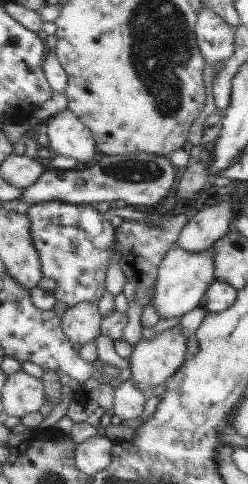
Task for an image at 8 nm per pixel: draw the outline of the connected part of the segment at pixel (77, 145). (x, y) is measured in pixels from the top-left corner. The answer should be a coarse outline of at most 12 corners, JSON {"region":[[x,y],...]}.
{"region":[[68,108],[45,133],[52,150],[77,162],[95,158],[96,139]]}

